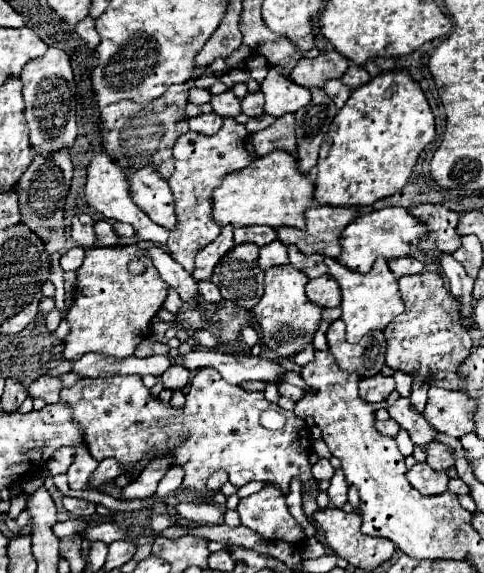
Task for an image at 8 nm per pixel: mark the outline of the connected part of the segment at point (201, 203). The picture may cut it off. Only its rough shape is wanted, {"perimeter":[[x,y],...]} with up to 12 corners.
{"perimeter":[[225,117],[215,135],[183,133],[169,187],[167,251],[193,273],[221,231],[213,189],[253,163],[251,133]]}

